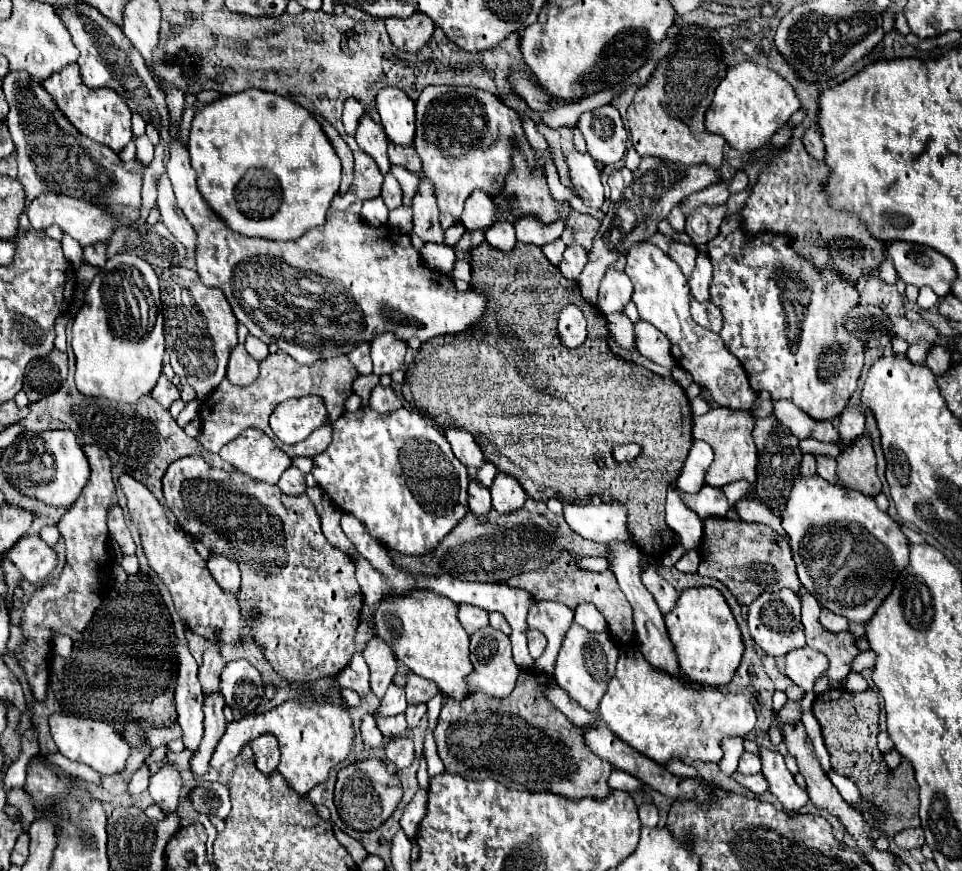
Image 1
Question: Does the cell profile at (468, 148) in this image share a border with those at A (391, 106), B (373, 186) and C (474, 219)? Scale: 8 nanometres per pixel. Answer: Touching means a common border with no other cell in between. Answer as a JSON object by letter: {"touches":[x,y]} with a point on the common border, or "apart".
{"A":{"touches":[415,124]},"B":"apart","C":{"touches":[469,195]}}

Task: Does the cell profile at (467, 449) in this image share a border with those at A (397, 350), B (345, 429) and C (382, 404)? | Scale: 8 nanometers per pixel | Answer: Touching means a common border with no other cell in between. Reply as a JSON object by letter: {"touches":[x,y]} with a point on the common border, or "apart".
{"A":"apart","B":{"touches":[454,453]},"C":"apart"}

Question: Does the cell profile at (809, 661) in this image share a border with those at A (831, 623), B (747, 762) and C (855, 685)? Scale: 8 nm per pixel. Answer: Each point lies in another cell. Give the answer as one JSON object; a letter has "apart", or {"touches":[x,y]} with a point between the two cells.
{"A":"apart","B":"apart","C":"apart"}

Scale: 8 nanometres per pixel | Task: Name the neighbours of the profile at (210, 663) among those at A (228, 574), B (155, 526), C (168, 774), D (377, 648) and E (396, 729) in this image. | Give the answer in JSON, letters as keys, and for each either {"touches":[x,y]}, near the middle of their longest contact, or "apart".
{"A":"apart","B":{"touches":[215,642]},"C":"apart","D":"apart","E":"apart"}

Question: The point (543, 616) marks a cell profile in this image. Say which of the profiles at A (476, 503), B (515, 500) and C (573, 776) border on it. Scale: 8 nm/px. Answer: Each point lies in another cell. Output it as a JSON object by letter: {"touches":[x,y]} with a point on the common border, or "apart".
{"A":"apart","B":"apart","C":{"touches":[542,671]}}

